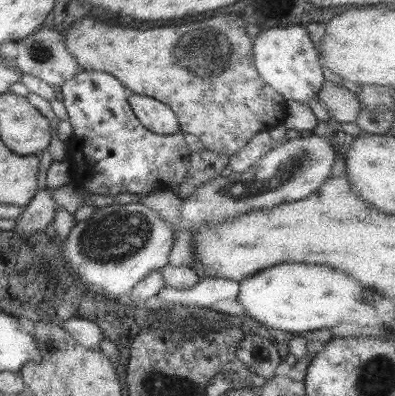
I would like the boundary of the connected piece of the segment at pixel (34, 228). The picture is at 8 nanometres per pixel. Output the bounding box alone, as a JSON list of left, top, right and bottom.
[16,188,57,237]

